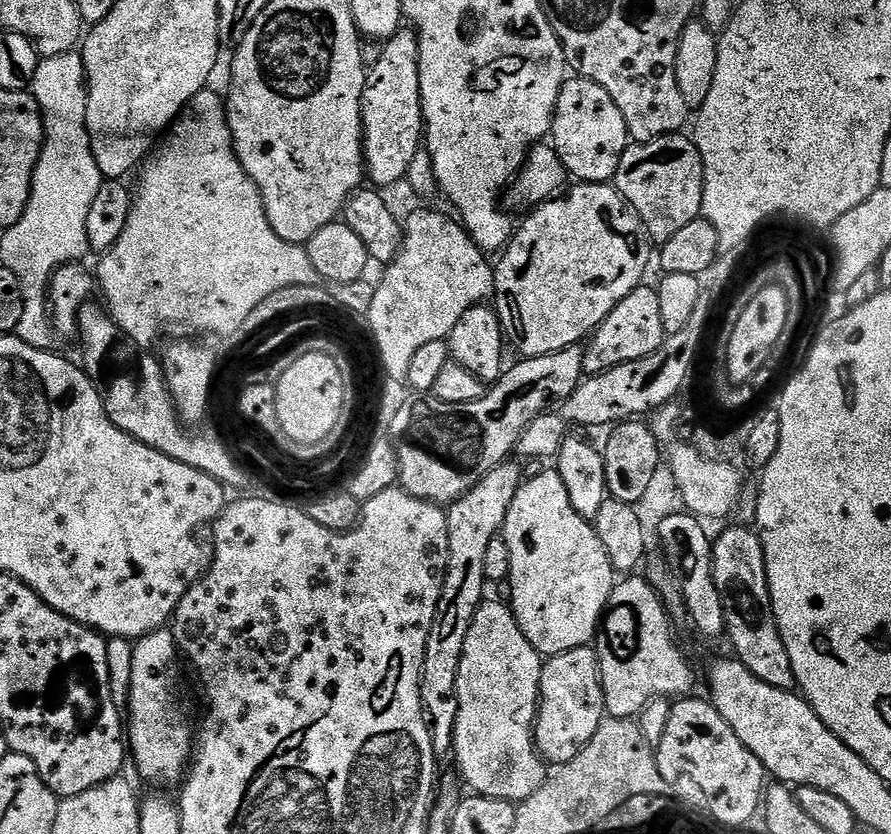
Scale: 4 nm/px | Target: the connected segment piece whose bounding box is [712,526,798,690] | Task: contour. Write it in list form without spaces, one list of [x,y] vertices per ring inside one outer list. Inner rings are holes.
[[[748,526],[739,527],[726,529],[720,537],[715,537],[712,546],[712,577],[714,586],[718,586],[718,594],[722,598],[722,610],[726,614],[726,640],[732,643],[732,648],[736,651],[733,652],[735,659],[742,661],[746,670],[754,674],[754,678],[762,678],[766,686],[795,689],[798,681],[794,678],[792,656],[786,654],[784,634],[778,630],[778,622],[774,618],[770,586],[766,578],[766,558],[762,550],[760,533]]]

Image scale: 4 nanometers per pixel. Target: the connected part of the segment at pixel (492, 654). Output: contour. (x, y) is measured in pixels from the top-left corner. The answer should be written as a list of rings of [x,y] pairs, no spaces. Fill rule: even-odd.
[[[489,599],[481,603],[470,622],[462,658],[458,666],[458,722],[452,739],[452,752],[460,767],[460,776],[473,793],[490,798],[519,802],[530,798],[544,784],[549,769],[536,750],[536,718],[540,711],[540,669],[542,657],[530,646],[507,603]]]

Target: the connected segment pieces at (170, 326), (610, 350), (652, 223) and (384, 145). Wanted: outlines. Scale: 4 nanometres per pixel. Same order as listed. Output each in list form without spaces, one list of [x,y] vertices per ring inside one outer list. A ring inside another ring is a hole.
[[[205,90],[194,94],[194,98],[190,98],[190,102],[180,111],[180,115],[176,117],[170,129],[170,135],[167,137],[167,140],[169,139],[168,148],[157,147],[145,159],[138,172],[140,185],[134,188],[130,218],[126,218],[126,230],[122,230],[122,234],[118,234],[118,242],[114,242],[114,246],[110,246],[110,250],[99,257],[100,265],[94,268],[94,276],[98,281],[98,292],[104,295],[103,303],[106,305],[108,315],[120,327],[121,333],[141,350],[151,349],[151,344],[159,336],[172,336],[168,338],[228,337],[270,294],[275,294],[286,287],[318,287],[322,284],[318,270],[314,270],[314,262],[310,262],[307,247],[291,244],[278,238],[278,234],[274,234],[274,230],[266,218],[258,186],[254,186],[254,182],[248,177],[246,170],[242,170],[242,164],[238,162],[236,152],[232,149],[232,131],[228,126],[225,97],[221,93],[219,96],[218,93],[212,91]]]
[[[650,286],[636,288],[601,322],[592,333],[584,348],[584,370],[589,377],[602,374],[612,367],[626,362],[635,362],[654,354],[662,346],[666,333],[662,326],[662,313],[656,288]]]
[[[677,134],[663,136],[645,144],[629,143],[627,150],[622,154],[622,162],[618,162],[614,187],[638,214],[641,224],[648,232],[648,239],[660,246],[670,238],[674,238],[674,234],[678,234],[682,226],[690,226],[690,222],[694,222],[701,215],[704,167],[695,143],[689,137],[687,140],[686,137],[687,135]]]
[[[408,26],[401,27],[389,40],[383,41],[381,48],[384,49],[367,69],[368,77],[360,103],[364,127],[364,167],[367,179],[373,180],[373,185],[396,186],[405,179],[410,162],[422,150],[424,140],[420,51],[416,33]]]

